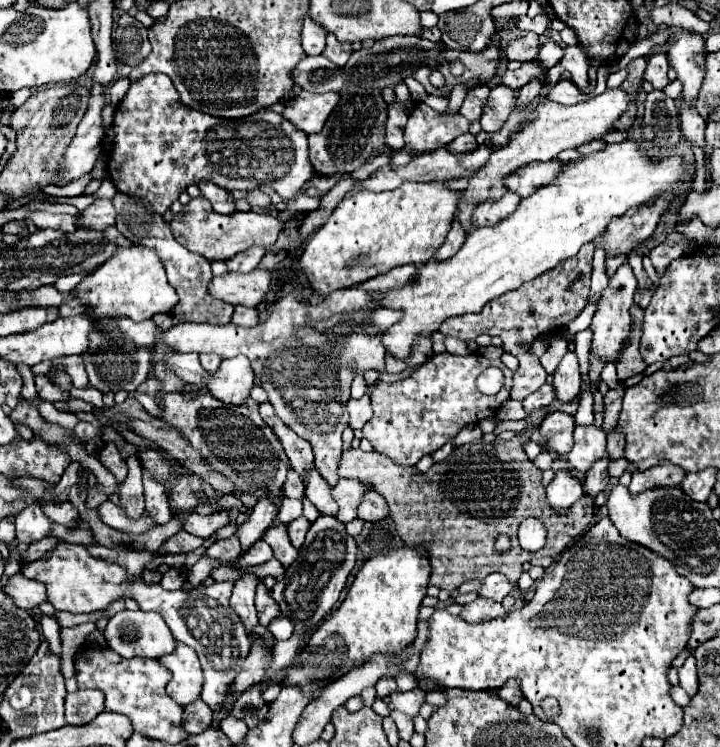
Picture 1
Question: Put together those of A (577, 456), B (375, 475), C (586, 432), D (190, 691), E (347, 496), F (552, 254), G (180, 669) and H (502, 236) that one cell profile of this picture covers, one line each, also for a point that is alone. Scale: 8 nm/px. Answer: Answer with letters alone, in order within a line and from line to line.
A C
B
D G
E
F H

